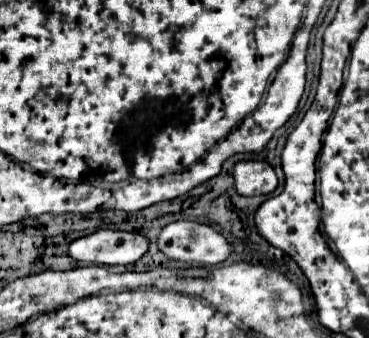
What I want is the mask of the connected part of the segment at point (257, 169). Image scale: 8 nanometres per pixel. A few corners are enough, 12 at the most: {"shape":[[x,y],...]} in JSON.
{"shape":[[258,160],[234,168],[240,196],[272,194],[274,168]]}

